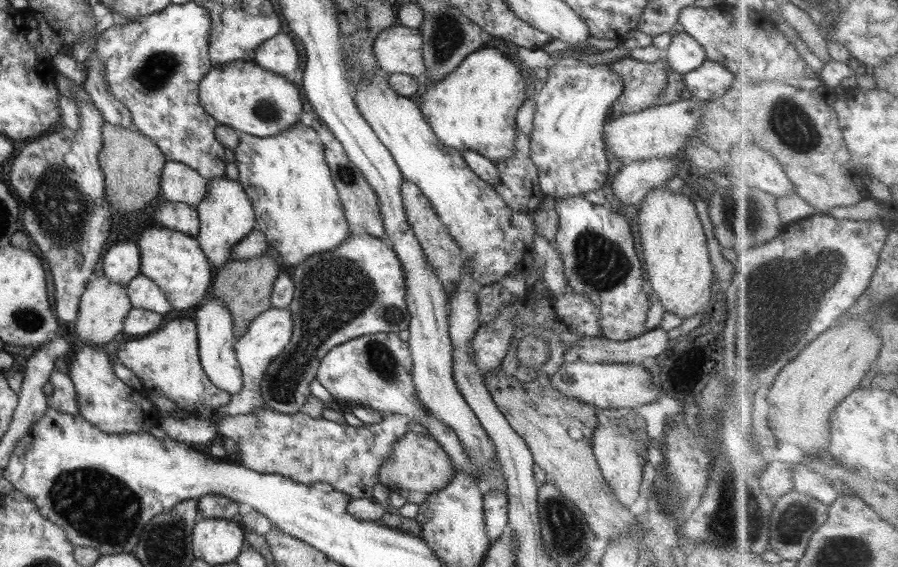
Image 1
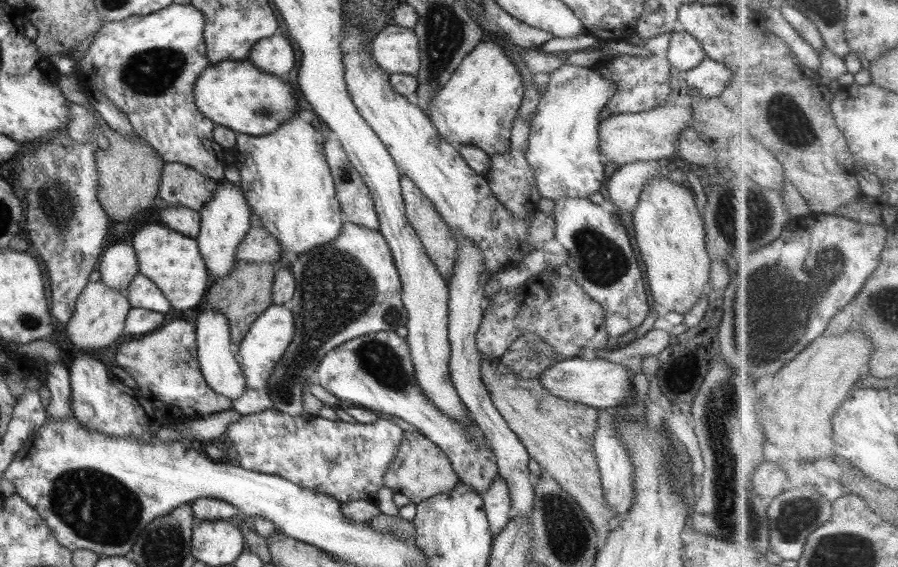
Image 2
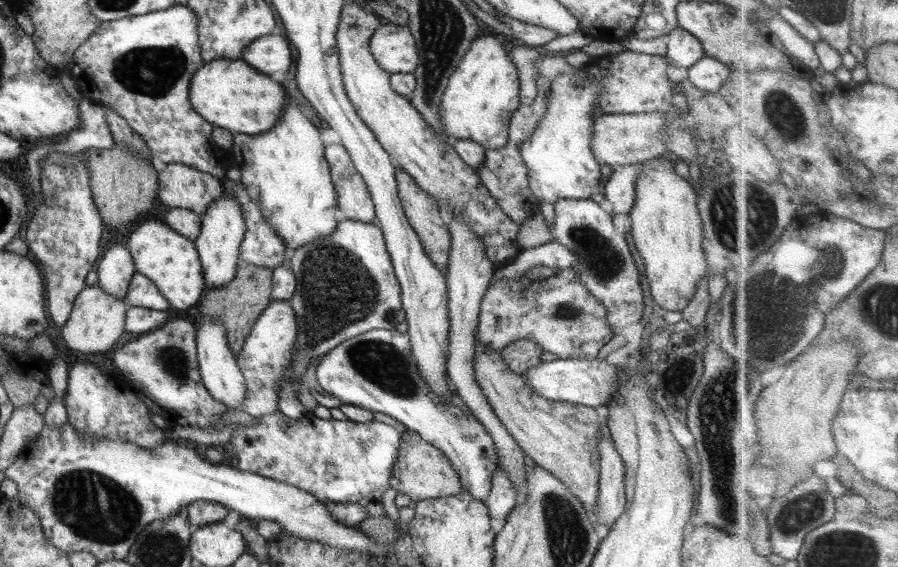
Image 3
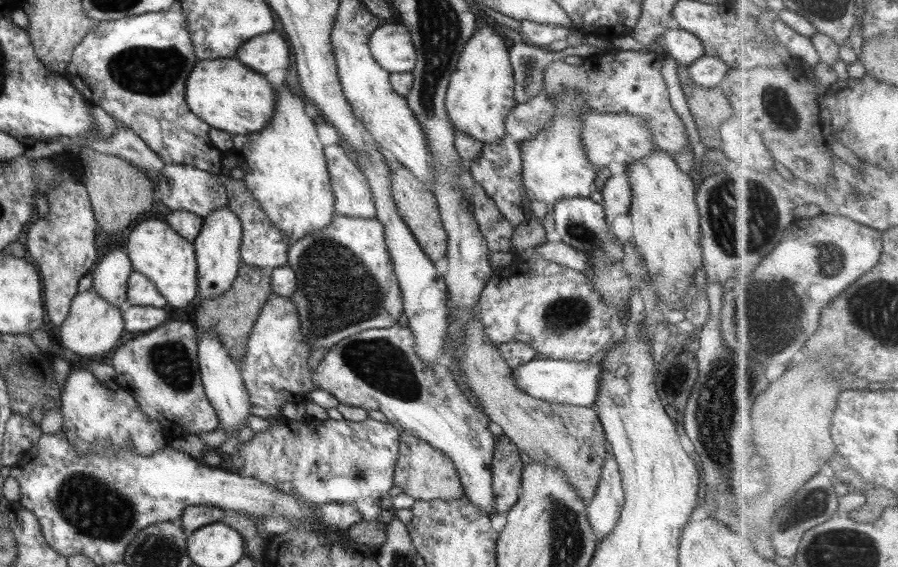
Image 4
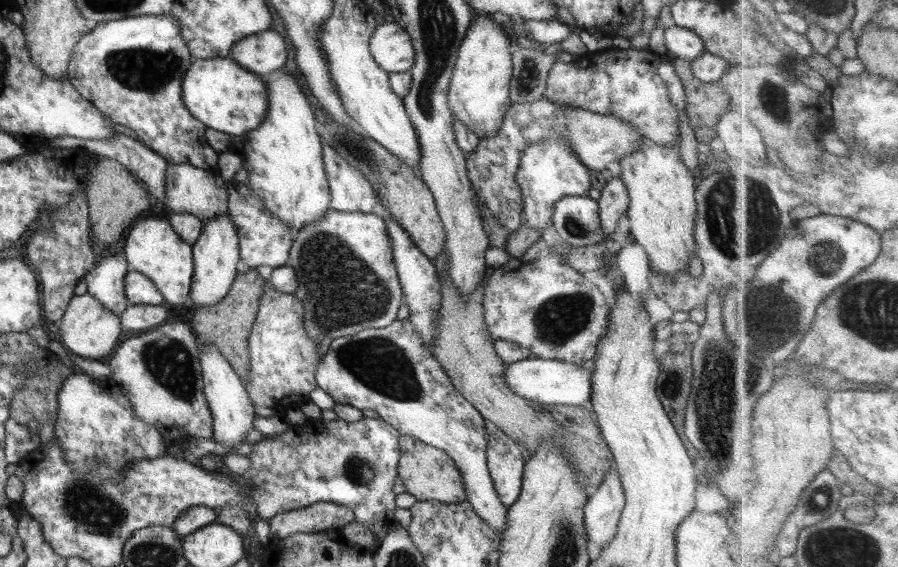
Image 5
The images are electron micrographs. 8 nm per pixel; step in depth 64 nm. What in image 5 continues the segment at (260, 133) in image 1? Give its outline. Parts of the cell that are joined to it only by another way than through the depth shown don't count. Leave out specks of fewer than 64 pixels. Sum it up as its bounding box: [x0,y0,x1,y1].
[182,58,268,136]

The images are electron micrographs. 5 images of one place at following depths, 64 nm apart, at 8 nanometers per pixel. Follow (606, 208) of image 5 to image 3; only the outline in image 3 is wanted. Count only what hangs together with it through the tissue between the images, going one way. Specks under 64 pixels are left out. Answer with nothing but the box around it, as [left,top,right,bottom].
[605,163,642,214]

